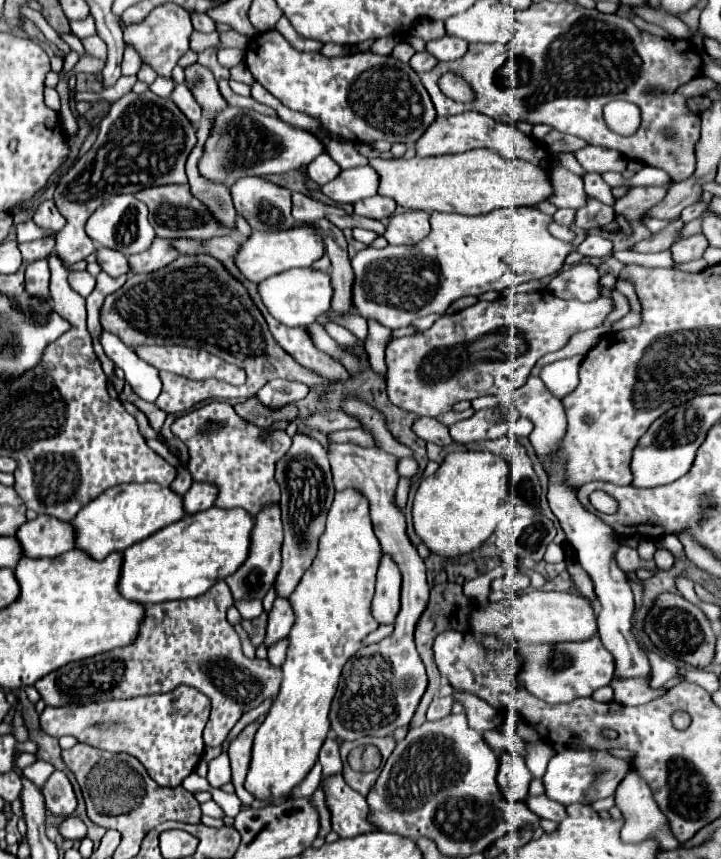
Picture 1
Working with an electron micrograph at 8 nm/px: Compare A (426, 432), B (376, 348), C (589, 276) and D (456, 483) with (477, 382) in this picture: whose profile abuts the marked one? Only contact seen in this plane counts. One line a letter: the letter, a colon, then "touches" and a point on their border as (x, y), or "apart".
A: touches (428, 417)
B: touches (385, 358)
C: touches (572, 299)
D: apart

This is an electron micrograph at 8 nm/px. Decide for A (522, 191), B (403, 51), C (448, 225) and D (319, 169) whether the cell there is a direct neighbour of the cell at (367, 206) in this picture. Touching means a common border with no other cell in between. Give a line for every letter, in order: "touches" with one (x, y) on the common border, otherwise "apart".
A: touches (389, 197)
B: apart
C: apart
D: apart

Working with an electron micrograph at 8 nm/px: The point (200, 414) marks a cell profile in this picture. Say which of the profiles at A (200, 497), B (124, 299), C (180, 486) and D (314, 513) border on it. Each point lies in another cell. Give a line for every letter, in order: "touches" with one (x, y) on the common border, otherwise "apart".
A: touches (214, 484)
B: touches (221, 399)
C: touches (190, 472)
D: touches (275, 472)

